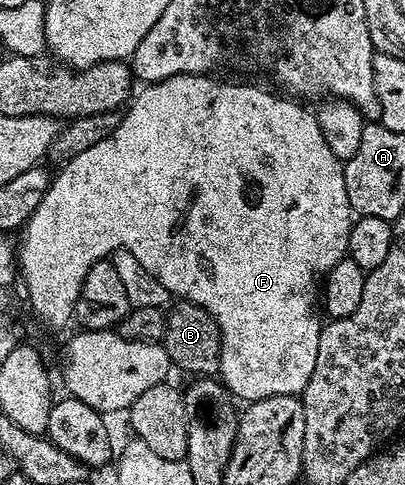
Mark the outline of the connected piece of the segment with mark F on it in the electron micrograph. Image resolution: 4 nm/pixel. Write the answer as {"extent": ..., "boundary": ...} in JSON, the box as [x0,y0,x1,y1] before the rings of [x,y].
{"extent":[19,74,355,401],"boundary":[[[212,74],[176,75],[142,86],[142,91],[138,90],[132,96],[118,128],[92,145],[91,149],[66,162],[60,168],[62,171],[52,176],[43,201],[39,201],[39,209],[35,209],[23,227],[25,236],[21,243],[19,239],[19,275],[23,283],[25,279],[25,291],[29,294],[34,313],[49,327],[65,327],[69,319],[71,323],[75,316],[75,305],[79,301],[83,277],[87,277],[87,269],[95,265],[98,259],[109,259],[114,251],[135,253],[135,261],[139,261],[139,265],[143,265],[143,269],[147,269],[147,273],[151,273],[151,277],[155,277],[155,281],[159,281],[159,285],[163,285],[170,296],[199,305],[207,309],[211,317],[215,317],[221,330],[219,379],[230,396],[244,401],[266,399],[272,395],[300,396],[307,381],[311,381],[311,373],[315,373],[315,357],[319,357],[319,337],[323,326],[319,314],[319,288],[330,269],[346,258],[349,249],[349,230],[355,212],[347,201],[345,168],[342,160],[331,153],[331,145],[327,145],[327,137],[323,137],[316,114],[300,107],[305,105],[284,94],[272,95],[261,87],[248,87],[245,83],[220,83],[213,78],[217,77]]]}

